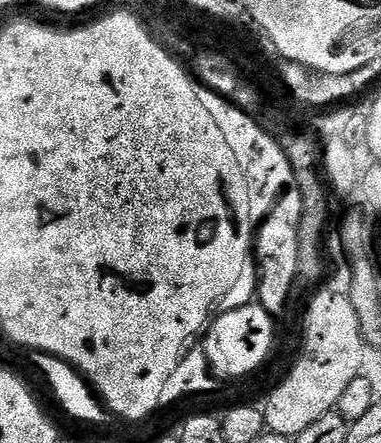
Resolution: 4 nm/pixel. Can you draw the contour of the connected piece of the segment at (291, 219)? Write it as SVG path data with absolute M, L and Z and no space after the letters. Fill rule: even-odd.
M288 190L262 220L255 237L255 262L258 268L257 299L273 317L288 304L298 271L298 225L302 213L302 195Z

